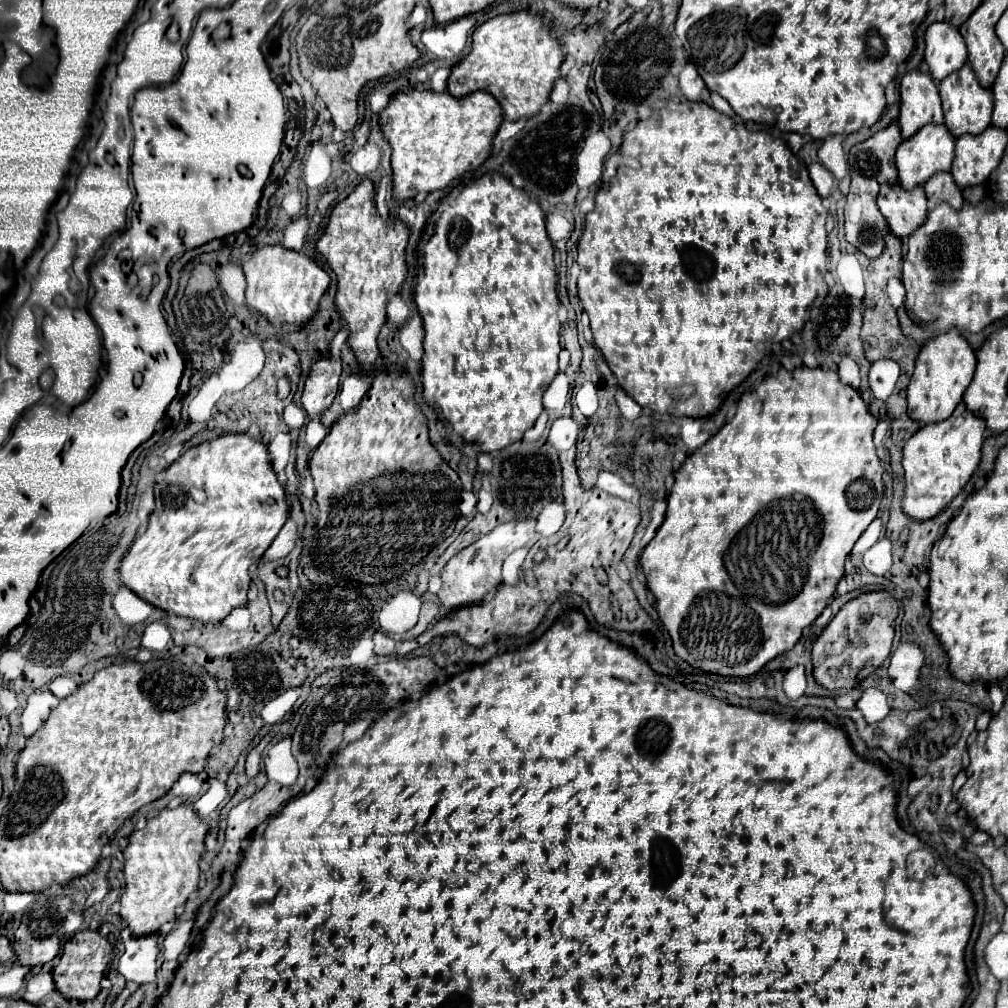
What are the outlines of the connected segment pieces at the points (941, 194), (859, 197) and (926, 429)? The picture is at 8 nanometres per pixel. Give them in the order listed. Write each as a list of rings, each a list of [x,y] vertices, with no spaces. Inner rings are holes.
[[[951,172],[933,174],[925,182],[925,192],[927,192],[927,198],[931,200],[931,204],[939,204],[945,200],[955,210],[959,210],[963,204],[963,190],[955,184],[955,180],[951,178]]]
[[[891,122],[887,128],[879,130],[871,138],[855,144],[849,152],[849,168],[853,172],[851,172],[851,190],[847,194],[847,204],[845,204],[845,234],[853,246],[857,246],[861,252],[865,252],[871,258],[881,254],[883,236],[889,232],[887,220],[879,212],[877,196],[883,182],[893,184],[897,180],[895,150],[901,142],[903,142],[903,136],[901,136],[899,124]]]
[[[963,402],[955,412],[933,424],[925,424],[915,432],[903,448],[903,468],[905,468],[905,500],[903,510],[907,516],[917,520],[929,520],[937,516],[969,482],[971,474],[979,466],[981,444],[985,440],[983,418],[975,418]]]

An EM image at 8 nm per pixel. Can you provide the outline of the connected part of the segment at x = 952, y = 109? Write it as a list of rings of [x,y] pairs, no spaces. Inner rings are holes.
[[[967,64],[963,70],[955,70],[955,74],[949,74],[939,84],[943,112],[945,112],[945,126],[955,134],[979,134],[991,124],[991,112],[993,112],[993,94],[991,88],[985,88],[979,84],[973,68]]]

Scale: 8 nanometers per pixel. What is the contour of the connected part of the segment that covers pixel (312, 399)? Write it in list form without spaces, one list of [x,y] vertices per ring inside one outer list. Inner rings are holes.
[[[327,358],[311,366],[309,378],[303,390],[303,408],[309,418],[319,418],[331,406],[341,376],[341,362],[331,362]]]

